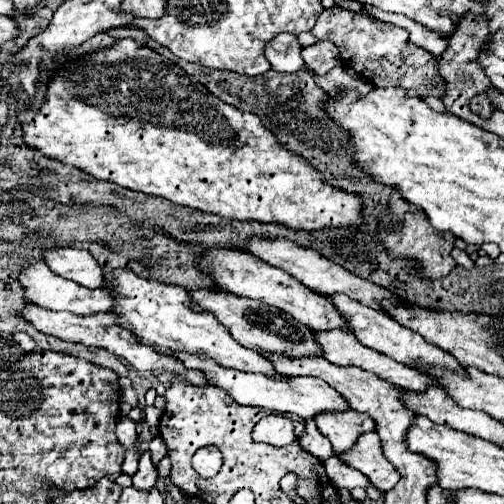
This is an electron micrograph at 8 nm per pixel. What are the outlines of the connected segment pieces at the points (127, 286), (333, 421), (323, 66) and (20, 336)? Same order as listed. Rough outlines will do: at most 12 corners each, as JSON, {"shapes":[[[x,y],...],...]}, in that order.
{"shapes":[[[105,275],[121,325],[175,353],[281,379],[183,287]],[[321,413],[317,429],[333,453],[345,453],[359,433],[375,431],[363,413]],[[331,41],[303,47],[301,57],[323,77],[339,63]],[[24,332],[14,333],[13,340],[26,353],[36,346]]]}

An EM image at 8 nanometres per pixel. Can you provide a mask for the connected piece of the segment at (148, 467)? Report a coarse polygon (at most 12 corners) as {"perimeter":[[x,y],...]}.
{"perimeter":[[143,451],[133,487],[149,491],[157,473],[151,453]]}

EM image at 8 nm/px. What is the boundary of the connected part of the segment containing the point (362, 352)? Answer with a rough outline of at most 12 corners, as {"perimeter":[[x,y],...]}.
{"perimeter":[[315,333],[325,359],[367,369],[407,391],[435,377],[359,343],[353,333]]}

